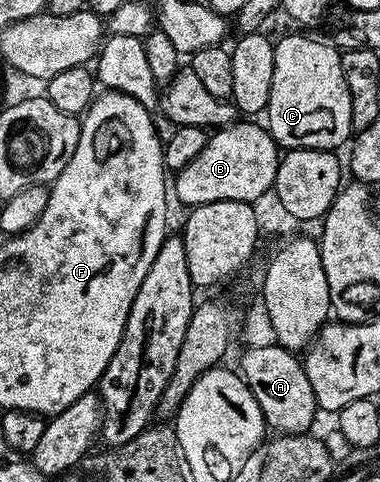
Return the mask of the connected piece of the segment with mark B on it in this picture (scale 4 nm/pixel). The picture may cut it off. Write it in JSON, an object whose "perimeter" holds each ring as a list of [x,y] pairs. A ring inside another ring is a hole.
{"perimeter":[[[233,122],[222,128],[217,128],[209,135],[206,146],[190,166],[186,166],[181,172],[175,173],[176,188],[174,184],[174,196],[187,206],[197,204],[209,204],[210,202],[222,202],[223,200],[237,200],[238,202],[257,202],[264,195],[271,193],[276,187],[276,175],[282,155],[276,139],[268,132],[263,123],[240,124]]]}

